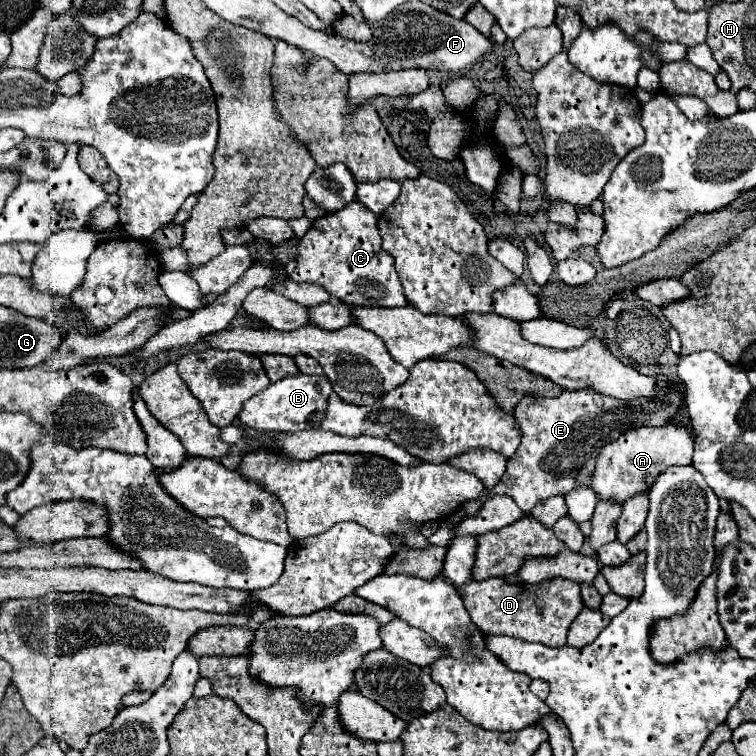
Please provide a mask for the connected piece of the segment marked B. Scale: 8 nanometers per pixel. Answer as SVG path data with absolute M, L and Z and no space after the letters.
M303 373L293 375L293 377L283 377L281 381L271 383L263 393L257 393L249 401L245 401L245 405L239 413L239 421L245 427L257 429L261 433L269 433L269 431L297 433L297 431L313 429L313 427L321 425L331 393L333 393L333 389L331 389L327 377L303 375Z

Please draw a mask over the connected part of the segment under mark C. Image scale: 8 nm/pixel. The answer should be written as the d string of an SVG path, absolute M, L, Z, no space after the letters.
M357 201L341 211L327 213L311 223L297 249L297 267L289 275L293 281L319 283L329 295L355 307L407 307L393 257L383 251L377 229L377 215Z

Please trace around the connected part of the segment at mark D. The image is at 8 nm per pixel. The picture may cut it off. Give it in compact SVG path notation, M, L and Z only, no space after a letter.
M491 577L485 581L471 581L459 591L471 621L487 635L507 635L523 641L543 643L547 647L563 647L567 641L569 625L585 607L581 601L581 587L567 579L551 581L551 597L541 597L535 593L535 585L507 583L501 577Z

